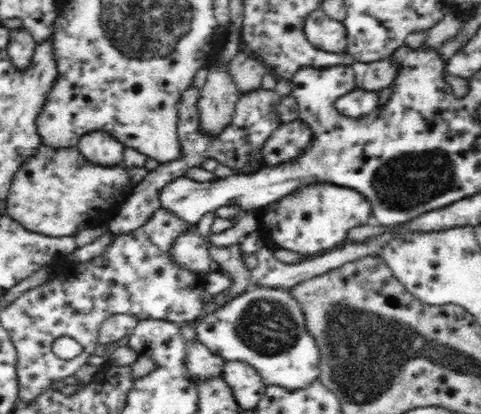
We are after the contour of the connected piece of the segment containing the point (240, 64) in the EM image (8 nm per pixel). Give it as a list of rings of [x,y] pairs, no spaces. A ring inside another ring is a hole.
[[[237,53],[228,64],[231,81],[237,87],[240,95],[253,93],[262,85],[263,77],[269,73],[264,64],[256,58],[249,58],[247,54]]]

